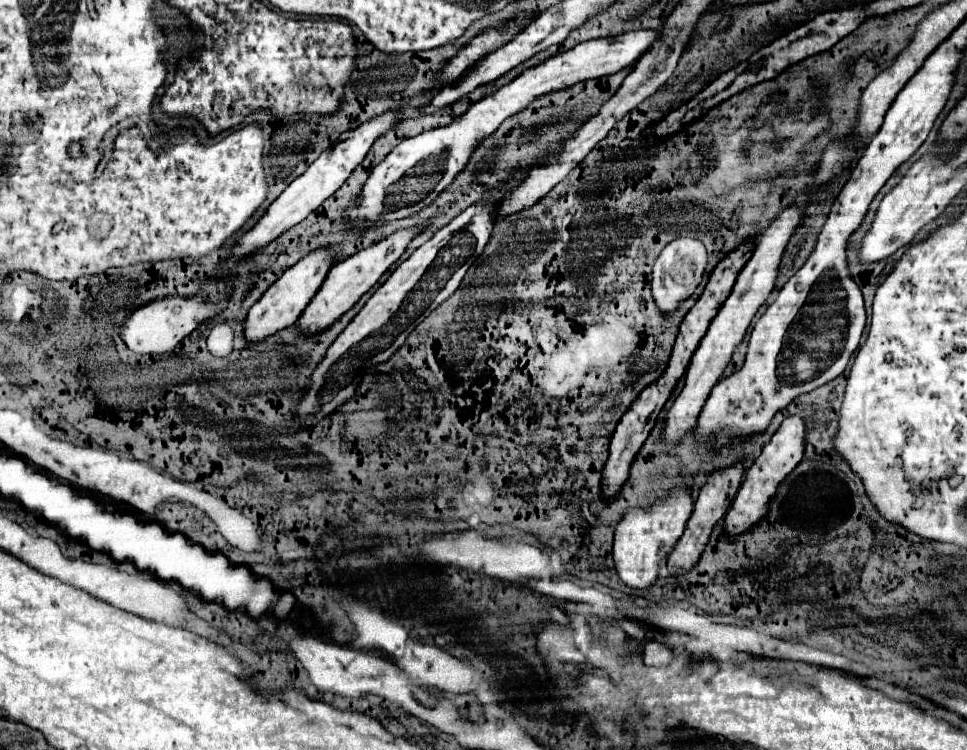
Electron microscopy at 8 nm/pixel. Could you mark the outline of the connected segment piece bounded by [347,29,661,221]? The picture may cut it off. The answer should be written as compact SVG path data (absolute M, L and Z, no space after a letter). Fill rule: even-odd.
M643 29L643 31L621 33L621 35L615 35L615 37L593 39L593 41L579 43L573 49L563 51L563 53L547 59L545 63L541 63L537 67L527 69L515 81L501 87L495 95L483 97L481 101L471 105L471 109L467 113L463 113L459 119L455 119L451 125L431 129L431 131L425 131L423 135L401 141L373 169L373 173L369 175L369 179L367 179L363 191L361 191L361 197L355 203L349 205L347 215L351 219L369 217L369 221L381 221L381 219L393 221L393 219L401 219L401 217L411 215L413 213L411 207L405 207L405 205L431 203L431 199L435 199L435 195L439 191L443 191L453 181L453 177L465 167L469 153L475 149L475 145L483 137L493 133L501 125L503 119L521 111L523 107L527 107L539 95L545 95L545 93L555 91L555 89L569 87L569 85L583 81L583 79L611 75L611 73L621 71L623 67L637 63L639 57L655 41L659 41L659 37L661 37L659 29Z

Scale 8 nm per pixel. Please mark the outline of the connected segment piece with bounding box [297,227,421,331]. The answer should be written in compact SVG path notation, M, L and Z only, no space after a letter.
M417 227L395 231L395 233L387 235L385 239L373 243L371 247L351 255L349 259L335 263L335 267L331 267L327 279L323 281L319 293L313 297L313 301L307 305L307 309L301 313L297 327L311 327L311 331L315 331L315 327L329 327L331 323L335 323L335 319L339 319L339 315L343 315L347 309L351 309L357 303L357 299L379 281L379 277L403 255L407 245L419 233L421 233L421 229L417 229Z

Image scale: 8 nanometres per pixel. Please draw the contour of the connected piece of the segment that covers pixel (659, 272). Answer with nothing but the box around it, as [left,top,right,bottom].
[653,239,707,313]

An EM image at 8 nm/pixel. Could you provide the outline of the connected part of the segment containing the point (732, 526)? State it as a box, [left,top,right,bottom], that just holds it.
[725,415,805,535]

